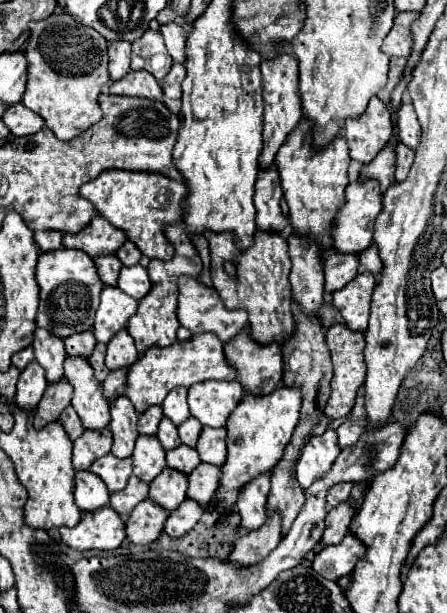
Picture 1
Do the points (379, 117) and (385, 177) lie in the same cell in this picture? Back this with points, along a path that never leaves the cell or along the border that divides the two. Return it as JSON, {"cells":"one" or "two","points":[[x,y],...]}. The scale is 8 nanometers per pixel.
{"cells":"two","points":[[365,164],[371,163],[379,154],[379,151],[382,151],[383,147],[390,143],[392,134],[394,134],[392,122],[394,118]]}

